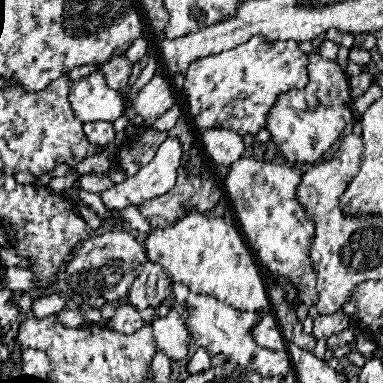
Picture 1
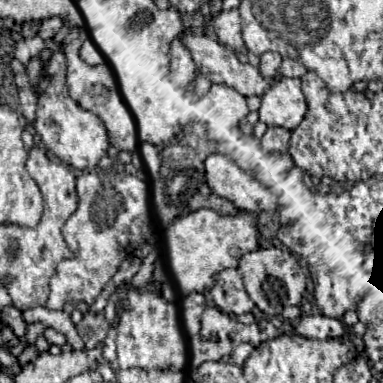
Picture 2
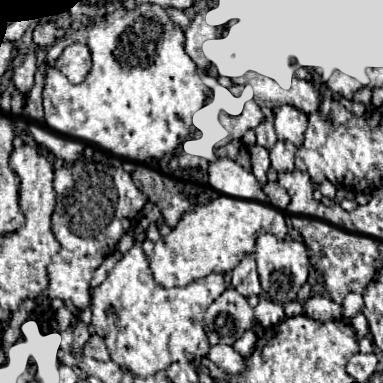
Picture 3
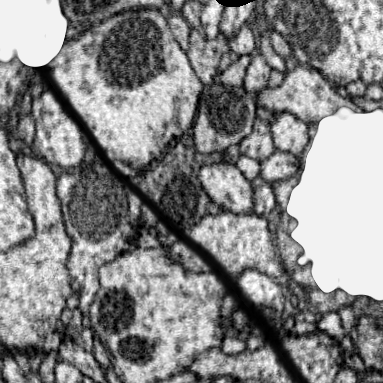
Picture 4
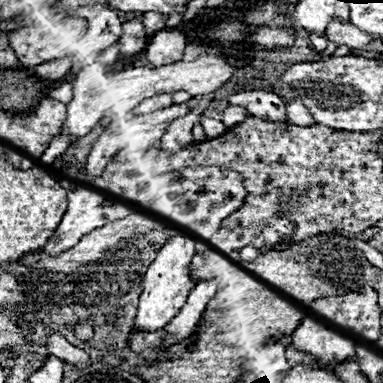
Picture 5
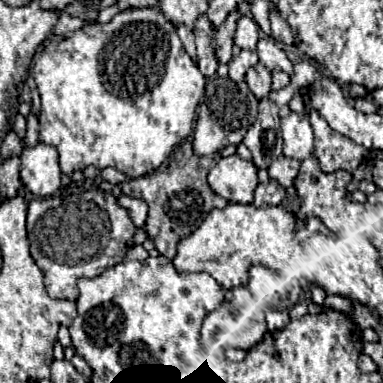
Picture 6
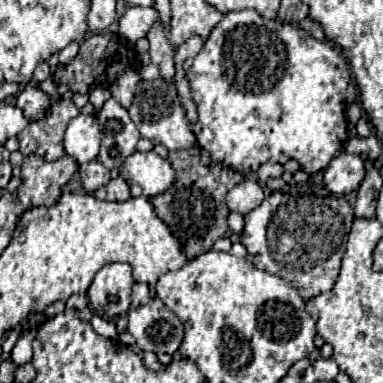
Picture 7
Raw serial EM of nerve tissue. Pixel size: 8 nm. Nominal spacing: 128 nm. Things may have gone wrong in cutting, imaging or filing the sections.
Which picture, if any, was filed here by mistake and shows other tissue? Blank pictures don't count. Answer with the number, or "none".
5

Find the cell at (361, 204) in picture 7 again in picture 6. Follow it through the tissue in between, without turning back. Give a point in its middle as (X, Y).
(8, 176)

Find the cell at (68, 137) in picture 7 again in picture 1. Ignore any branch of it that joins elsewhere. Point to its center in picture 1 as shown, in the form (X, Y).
(92, 102)

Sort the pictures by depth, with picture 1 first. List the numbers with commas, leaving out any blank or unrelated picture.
1, 2, 3, 4, 6, 7

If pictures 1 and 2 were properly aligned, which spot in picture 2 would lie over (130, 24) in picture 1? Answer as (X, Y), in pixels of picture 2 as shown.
(258, 29)

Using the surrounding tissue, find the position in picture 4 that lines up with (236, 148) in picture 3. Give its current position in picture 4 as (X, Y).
(228, 155)

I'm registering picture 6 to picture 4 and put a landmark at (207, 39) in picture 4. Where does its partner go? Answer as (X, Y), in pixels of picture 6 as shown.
(210, 34)

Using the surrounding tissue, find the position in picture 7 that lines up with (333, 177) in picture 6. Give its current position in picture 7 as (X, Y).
(44, 170)

